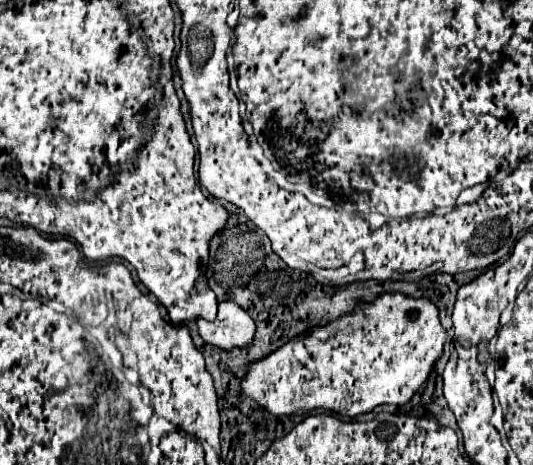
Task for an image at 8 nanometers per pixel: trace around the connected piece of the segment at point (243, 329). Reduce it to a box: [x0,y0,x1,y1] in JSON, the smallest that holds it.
[197,301,255,353]

